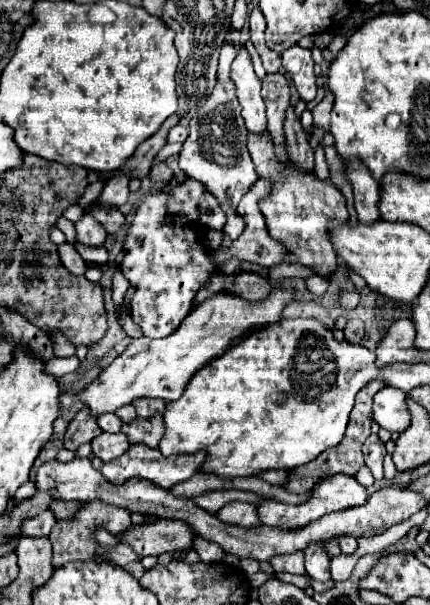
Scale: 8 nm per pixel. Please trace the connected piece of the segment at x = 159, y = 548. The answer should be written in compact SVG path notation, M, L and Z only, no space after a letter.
M157 518L155 522L133 524L131 528L115 534L119 544L127 544L139 558L147 554L163 554L183 550L191 546L193 532L187 524L169 518Z

